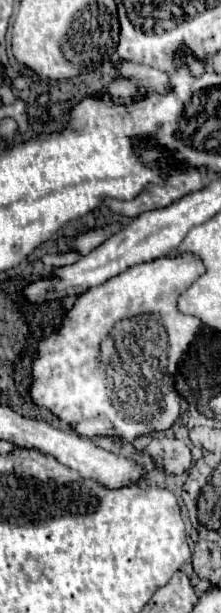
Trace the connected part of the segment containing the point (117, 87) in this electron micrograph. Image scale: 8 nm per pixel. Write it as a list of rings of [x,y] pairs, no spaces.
[[[117,79],[117,81],[109,83],[109,87],[105,91],[109,91],[113,95],[113,99],[127,103],[135,95],[135,91],[141,91],[141,87],[137,83],[131,83],[129,79]]]

